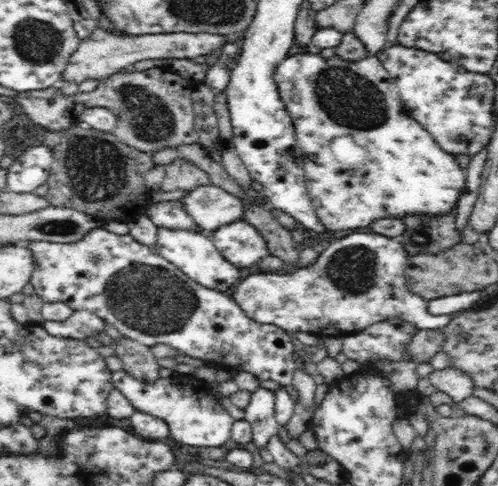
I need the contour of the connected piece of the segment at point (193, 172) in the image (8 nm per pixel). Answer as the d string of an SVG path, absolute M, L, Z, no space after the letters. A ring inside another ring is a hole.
M178 159L165 165L165 176L161 190L162 192L175 190L190 192L205 185L211 185L211 182L208 174L197 168L195 164Z

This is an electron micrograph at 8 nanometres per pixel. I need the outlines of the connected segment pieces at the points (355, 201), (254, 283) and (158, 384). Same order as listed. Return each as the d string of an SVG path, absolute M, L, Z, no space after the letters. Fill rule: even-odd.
M314 49L294 50L276 66L274 78L280 98L284 101L288 115L292 118L298 147L303 151L303 155L308 161L305 176L307 190L320 224L324 226L325 231L355 230L368 226L381 218L403 220L408 215L441 215L457 208L459 194L462 193L464 184L466 184L466 170L460 168L455 158L446 153L425 128L411 118L408 110L404 108L398 88L396 88L388 71L384 69L377 54L368 55L359 61L348 61L336 57L336 55L324 59L322 55L318 55L318 50Z
M354 231L327 243L316 261L307 267L300 266L292 274L256 273L250 274L232 290L236 304L246 313L248 318L260 324L274 324L290 333L309 332L313 335L358 333L382 320L403 320L420 330L442 328L457 312L433 315L428 311L428 299L408 290L405 281L405 268L409 253L394 237L376 233Z
M126 371L111 372L111 381L113 382L114 389L120 390L122 394L132 403L134 410L154 415L166 422L170 432L169 439L174 438L176 442L188 444L188 446L221 446L231 436L231 428L234 424L234 418L224 410L214 410L214 400L202 396L202 390L194 390L188 392L188 386L182 386L180 378L186 378L178 374L178 378L160 378L155 381L144 381L136 379L136 377L128 374Z

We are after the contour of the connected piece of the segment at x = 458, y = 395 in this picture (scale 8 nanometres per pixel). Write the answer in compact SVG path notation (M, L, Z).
M451 366L444 370L435 370L427 378L438 391L450 395L453 404L459 404L461 400L473 396L475 390L470 376Z

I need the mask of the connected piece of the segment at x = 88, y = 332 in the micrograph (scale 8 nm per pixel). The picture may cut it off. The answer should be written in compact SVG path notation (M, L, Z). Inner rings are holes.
M74 310L66 320L62 322L45 320L42 327L50 336L84 340L89 336L96 338L98 333L104 332L105 324L103 318L92 314L89 310Z

